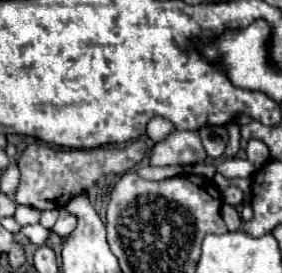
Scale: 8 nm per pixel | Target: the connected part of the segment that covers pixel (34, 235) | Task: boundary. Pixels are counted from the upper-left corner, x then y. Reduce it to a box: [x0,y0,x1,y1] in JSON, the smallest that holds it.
[20,223,50,245]

